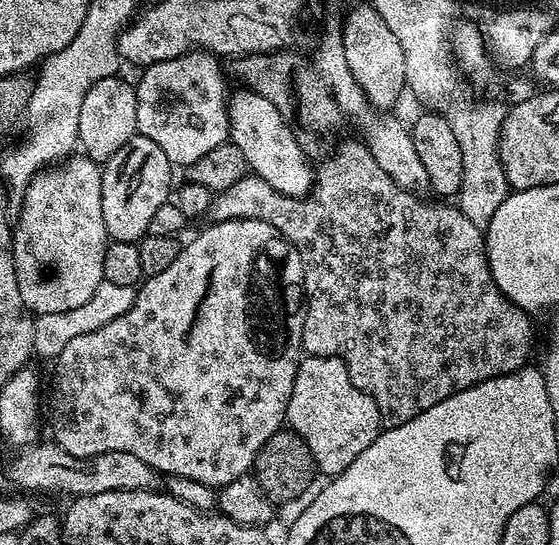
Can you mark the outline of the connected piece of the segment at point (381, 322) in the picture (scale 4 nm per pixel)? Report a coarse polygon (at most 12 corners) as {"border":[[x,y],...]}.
{"border":[[363,141],[212,218],[300,254],[303,351],[385,429],[527,365],[482,226]]}

